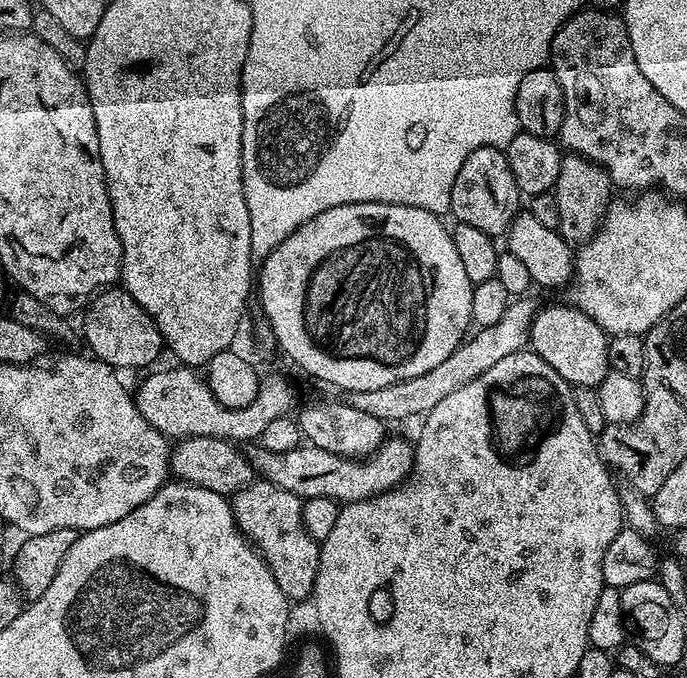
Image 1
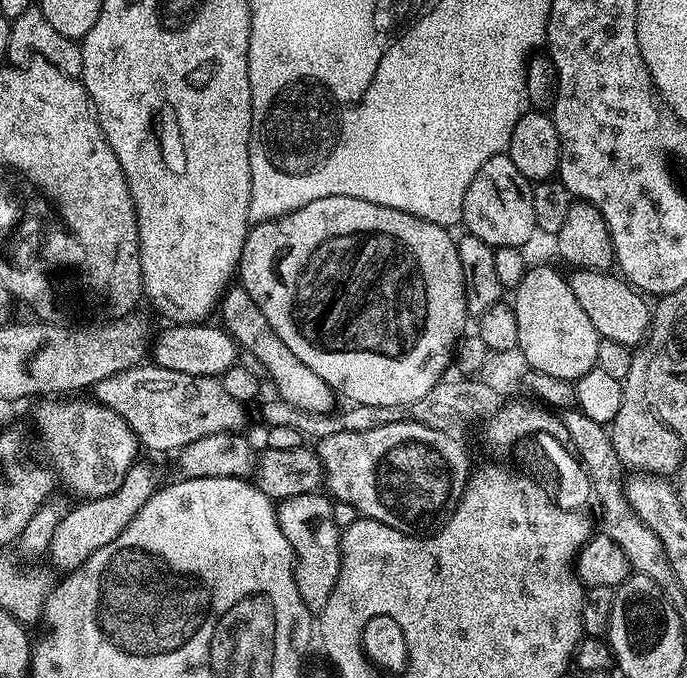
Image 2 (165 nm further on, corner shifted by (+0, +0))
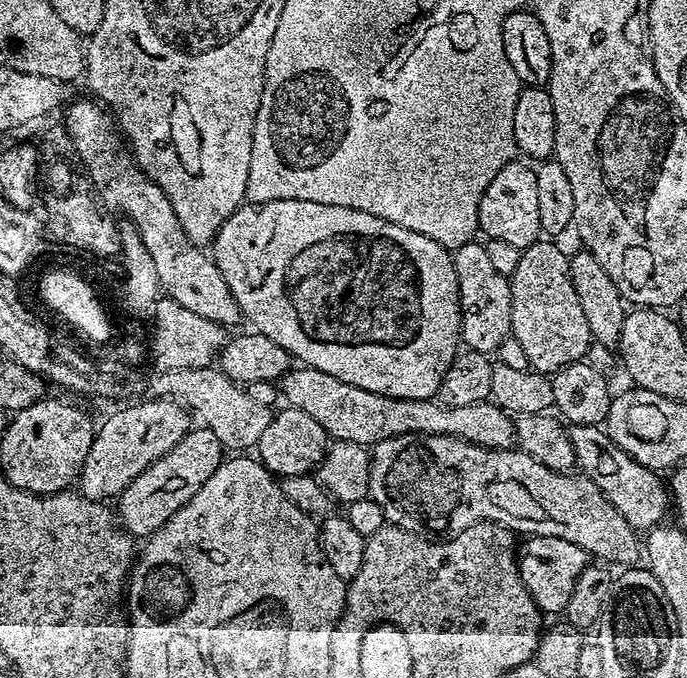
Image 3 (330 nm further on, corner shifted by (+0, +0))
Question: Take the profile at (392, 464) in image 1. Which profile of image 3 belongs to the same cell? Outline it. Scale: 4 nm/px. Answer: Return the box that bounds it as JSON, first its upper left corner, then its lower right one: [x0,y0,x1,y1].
[368,433,642,566]

